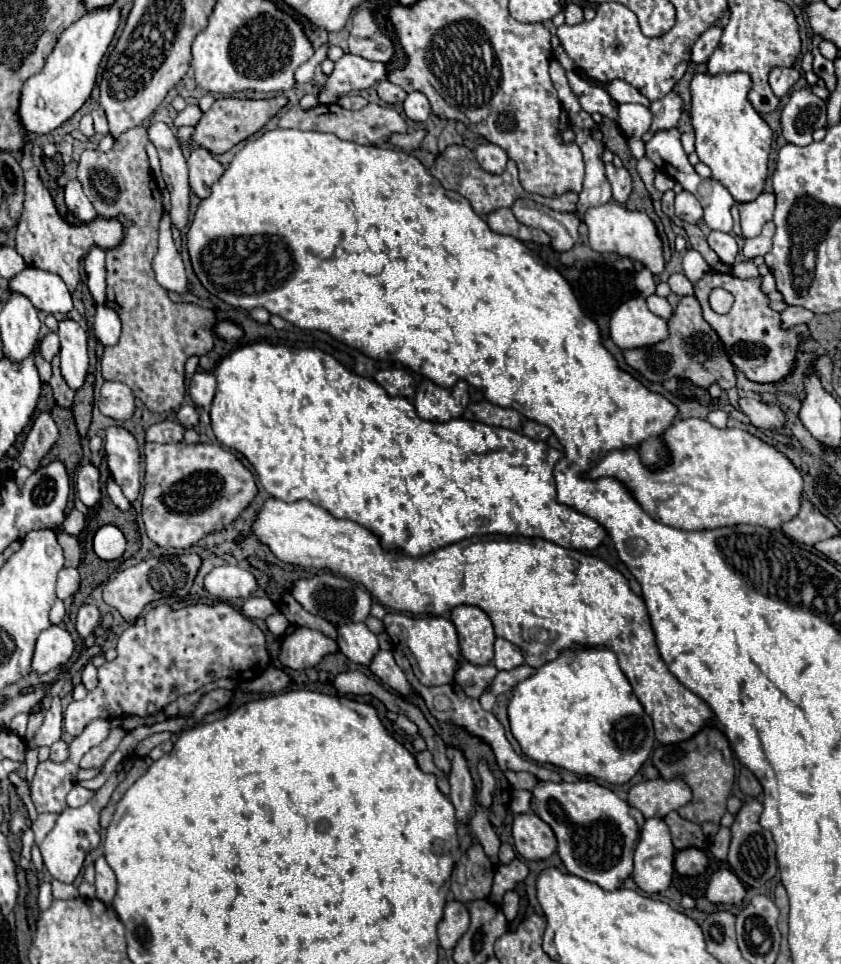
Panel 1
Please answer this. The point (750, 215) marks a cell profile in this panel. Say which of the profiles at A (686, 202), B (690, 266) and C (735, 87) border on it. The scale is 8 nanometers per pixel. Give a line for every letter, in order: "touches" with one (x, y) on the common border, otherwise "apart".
A: apart
B: apart
C: touches (752, 199)

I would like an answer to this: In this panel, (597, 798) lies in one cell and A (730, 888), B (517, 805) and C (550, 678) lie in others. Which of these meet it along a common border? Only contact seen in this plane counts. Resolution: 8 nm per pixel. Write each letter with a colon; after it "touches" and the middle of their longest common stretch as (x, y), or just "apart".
A: apart
B: touches (530, 801)
C: touches (593, 778)

